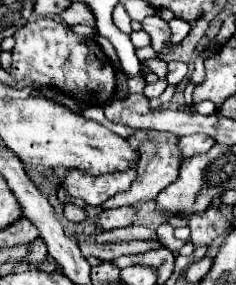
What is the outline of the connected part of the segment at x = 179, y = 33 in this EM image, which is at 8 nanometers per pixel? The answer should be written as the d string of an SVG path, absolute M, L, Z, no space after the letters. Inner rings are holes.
M172 19L170 21L170 29L172 29L172 43L168 47L164 47L162 53L168 53L172 47L176 47L190 33L190 23L188 21L180 21L180 19Z

